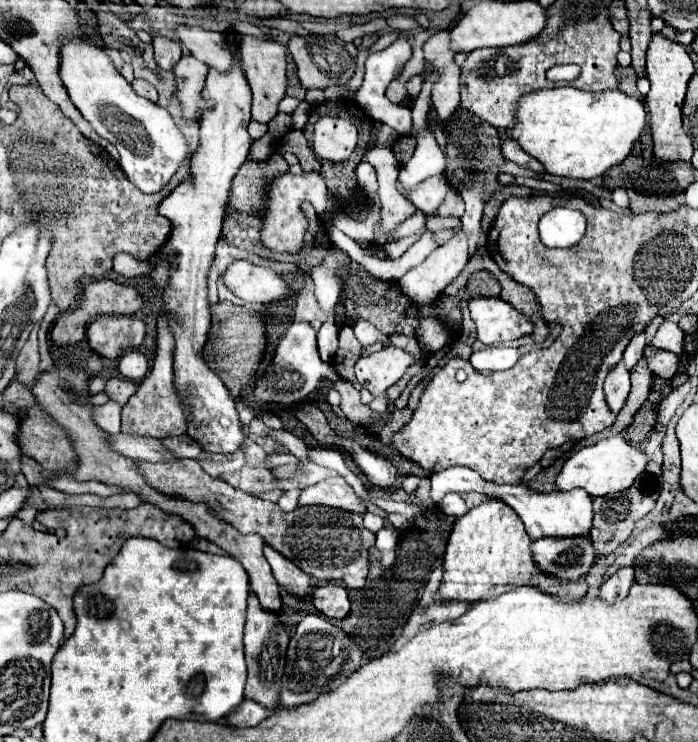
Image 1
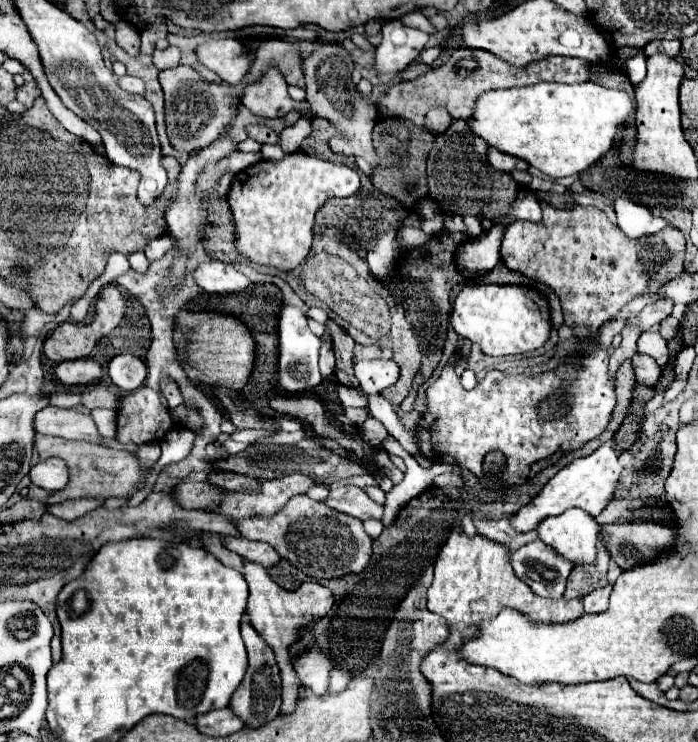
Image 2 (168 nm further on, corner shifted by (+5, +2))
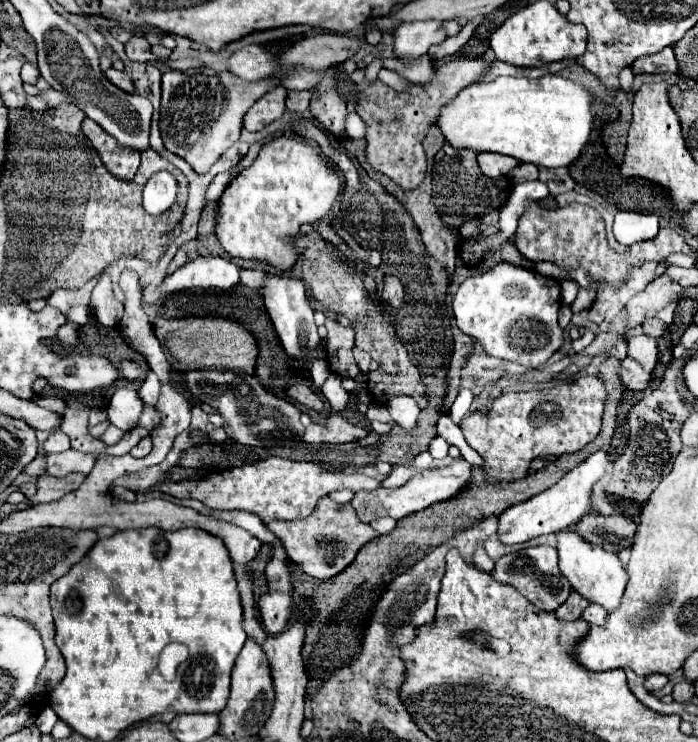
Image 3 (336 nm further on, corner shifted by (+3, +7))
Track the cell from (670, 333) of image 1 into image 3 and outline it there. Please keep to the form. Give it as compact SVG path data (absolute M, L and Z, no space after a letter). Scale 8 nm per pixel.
M633 334L627 342L627 354L631 358L635 358L637 362L641 362L645 366L645 370L653 372L657 358L659 358L659 350L657 350L657 338L651 338L647 334Z

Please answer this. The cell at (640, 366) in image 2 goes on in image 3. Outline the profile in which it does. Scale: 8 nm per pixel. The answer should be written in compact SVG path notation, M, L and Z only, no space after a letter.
M633 358L621 362L621 382L629 390L645 390L651 380L651 374Z

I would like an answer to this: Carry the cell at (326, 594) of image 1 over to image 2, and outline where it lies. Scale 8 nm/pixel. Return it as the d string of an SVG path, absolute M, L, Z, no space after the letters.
M201 533L201 543L223 565L237 569L245 577L245 581L249 585L249 603L247 603L249 623L253 625L255 631L259 631L261 639L275 653L275 659L277 659L277 665L279 665L279 671L281 671L281 683L283 683L283 707L281 707L281 713L283 715L293 713L295 705L297 705L297 699L299 699L301 681L297 679L297 673L293 671L293 663L291 663L291 657L289 657L289 647L303 635L303 631L307 627L313 625L313 621L317 621L317 619L321 619L321 617L325 617L329 613L329 609L333 607L333 595L331 595L331 591L327 587L319 585L319 583L303 583L297 589L297 593L285 591L277 583L273 583L269 579L267 571L261 565L249 563L243 557L239 557L239 555L231 553L229 549L225 549L223 543L217 539L217 535L209 533L209 537L207 537L207 533Z

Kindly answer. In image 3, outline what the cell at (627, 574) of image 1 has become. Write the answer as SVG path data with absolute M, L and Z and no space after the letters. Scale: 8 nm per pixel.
M589 604L589 606L583 610L581 616L583 616L589 624L599 624L599 626L603 626L607 612L605 612L605 608L603 608L601 604Z

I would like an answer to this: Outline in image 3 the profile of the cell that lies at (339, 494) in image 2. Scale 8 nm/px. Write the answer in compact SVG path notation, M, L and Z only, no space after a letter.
M463 458L453 460L449 466L445 468L437 468L437 470L427 470L421 474L415 474L405 486L395 488L395 490L387 490L387 488L379 488L379 490L371 490L371 492L357 492L351 500L351 506L355 508L357 516L369 524L375 518L381 516L389 516L389 518L403 518L407 514L425 510L427 506L435 504L435 502L443 502L447 498L453 498L455 494L459 494L463 490L463 486L469 482L471 476L471 464L465 462Z

